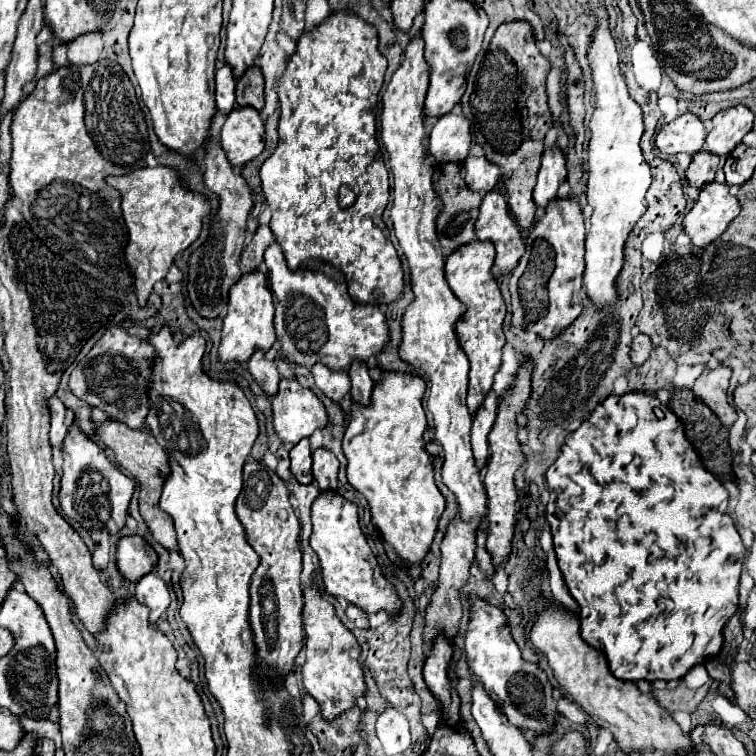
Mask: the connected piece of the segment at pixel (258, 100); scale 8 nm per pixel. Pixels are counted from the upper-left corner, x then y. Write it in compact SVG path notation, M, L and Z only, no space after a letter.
M252 66L236 82L236 104L260 110L264 106L264 76L260 66Z

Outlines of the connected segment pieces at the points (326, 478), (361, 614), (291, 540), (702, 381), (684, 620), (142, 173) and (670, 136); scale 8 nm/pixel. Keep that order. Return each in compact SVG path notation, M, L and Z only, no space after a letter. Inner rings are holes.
M312 450L312 472L320 490L336 490L338 488L338 458L326 450Z
M348 604L346 614L348 614L348 618L350 618L358 628L368 628L368 616L366 616L366 612L364 612L364 610L356 608L354 604Z
M250 460L244 466L244 486L236 500L236 514L246 530L248 544L260 556L260 566L252 574L250 582L250 626L258 646L258 662L260 668L266 668L266 674L286 676L304 644L304 602L300 586L302 554L298 546L300 520L290 504L290 492L286 484L274 470L258 460ZM280 510L288 514L286 520L278 516Z
M718 366L714 370L704 368L700 378L696 380L692 392L696 394L696 400L706 404L724 424L724 428L730 428L736 420L736 410L728 404L726 390L728 390L728 380L730 380L732 370L726 366Z
M628 392L622 396L608 396L604 402L596 406L590 420L584 422L576 432L572 432L558 456L558 460L548 468L546 480L550 486L550 502L546 506L546 518L554 536L554 552L558 558L558 566L564 574L564 582L580 604L580 634L582 638L596 650L600 650L612 674L620 680L682 680L686 672L716 656L722 648L722 626L728 618L738 610L738 578L740 578L740 560L744 558L742 540L734 528L732 518L728 520L728 492L722 482L708 472L690 442L684 436L684 426L676 420L676 414L662 406L656 396L648 396L642 392ZM730 556L738 556L736 562L730 562Z
M146 166L120 178L108 176L106 182L122 194L122 216L130 234L126 262L134 274L134 292L138 296L138 304L144 306L154 284L166 276L176 254L184 252L200 236L202 222L210 214L210 198L200 192L186 190L178 172L168 166Z
M686 112L660 128L656 136L656 148L664 154L678 154L678 152L694 154L704 148L704 138L706 130L702 120L696 114Z

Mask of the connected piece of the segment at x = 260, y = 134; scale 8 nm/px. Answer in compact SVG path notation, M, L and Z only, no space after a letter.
M234 108L226 116L220 136L232 166L244 166L264 150L264 124L252 108Z

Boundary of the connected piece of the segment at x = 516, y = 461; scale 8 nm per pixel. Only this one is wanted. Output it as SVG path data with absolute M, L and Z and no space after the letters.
M526 366L522 370L518 370L516 376L516 384L512 386L510 396L504 398L504 402L500 404L498 410L498 418L496 424L492 428L492 432L488 434L488 442L490 442L490 464L488 464L488 472L484 476L484 488L488 494L488 540L486 540L486 548L494 560L494 566L502 564L508 560L510 554L510 540L514 534L514 518L516 518L516 500L518 500L518 490L514 486L514 472L516 468L524 462L522 450L520 450L520 442L516 438L516 414L522 412L526 398L530 396L530 374L532 374L532 366Z

